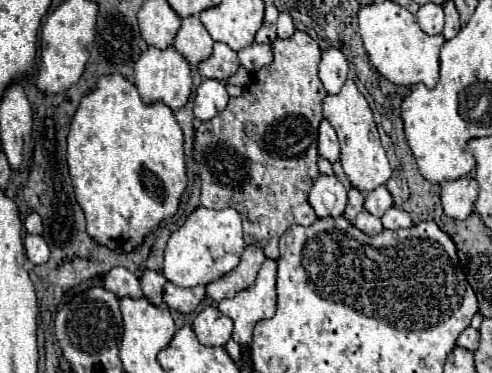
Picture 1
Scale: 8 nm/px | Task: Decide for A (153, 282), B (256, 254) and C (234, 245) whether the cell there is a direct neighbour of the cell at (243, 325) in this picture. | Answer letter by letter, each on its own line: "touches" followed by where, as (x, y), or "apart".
A: apart
B: touches (247, 287)
C: apart

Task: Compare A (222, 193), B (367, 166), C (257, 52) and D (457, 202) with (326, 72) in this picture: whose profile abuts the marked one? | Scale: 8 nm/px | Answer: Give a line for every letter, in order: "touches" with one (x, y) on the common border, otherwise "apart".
A: touches (318, 73)
B: touches (341, 87)
C: apart
D: apart

